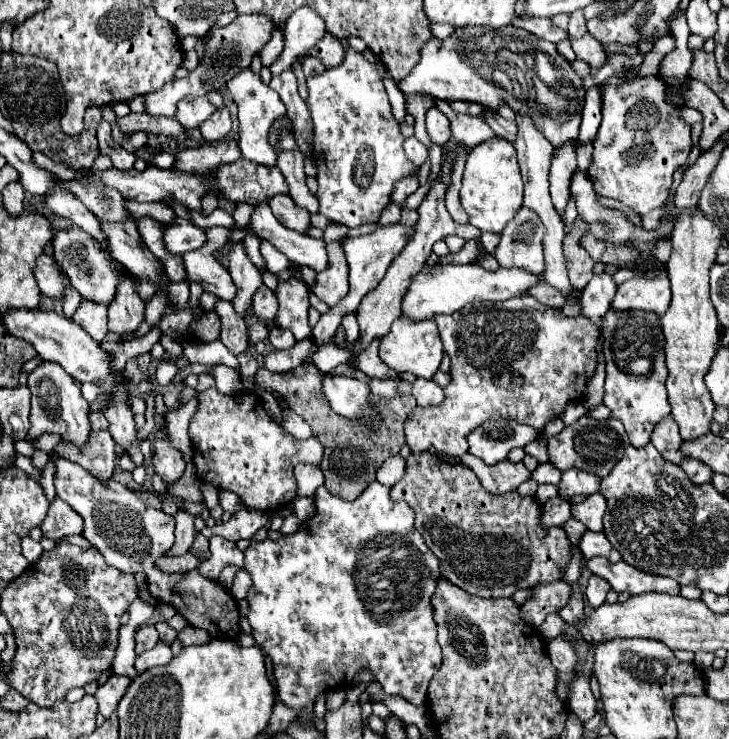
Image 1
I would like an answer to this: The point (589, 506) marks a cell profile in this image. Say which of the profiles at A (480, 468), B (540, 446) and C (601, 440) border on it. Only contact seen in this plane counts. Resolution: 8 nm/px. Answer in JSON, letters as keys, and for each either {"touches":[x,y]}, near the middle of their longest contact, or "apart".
{"A":"apart","B":"apart","C":"apart"}

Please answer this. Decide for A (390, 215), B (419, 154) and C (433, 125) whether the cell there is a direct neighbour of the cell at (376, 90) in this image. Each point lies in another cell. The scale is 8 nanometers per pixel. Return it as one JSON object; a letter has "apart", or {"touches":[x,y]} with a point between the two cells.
{"A":{"touches":[382,211]},"B":{"touches":[406,155]},"C":"apart"}

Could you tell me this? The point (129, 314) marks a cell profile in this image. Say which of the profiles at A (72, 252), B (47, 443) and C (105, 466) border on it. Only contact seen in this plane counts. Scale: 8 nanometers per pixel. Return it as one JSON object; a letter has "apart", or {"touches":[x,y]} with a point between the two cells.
{"A":{"touches":[116,290]},"B":"apart","C":"apart"}

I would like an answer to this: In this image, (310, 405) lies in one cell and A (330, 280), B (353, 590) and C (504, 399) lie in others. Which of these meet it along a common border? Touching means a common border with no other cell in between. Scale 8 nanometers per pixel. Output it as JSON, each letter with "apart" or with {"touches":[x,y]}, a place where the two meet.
{"A":"apart","B":{"touches":[344,498]},"C":{"touches":[405,422]}}

